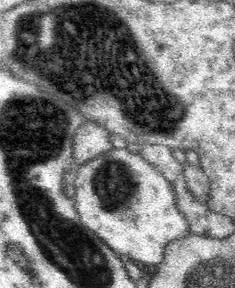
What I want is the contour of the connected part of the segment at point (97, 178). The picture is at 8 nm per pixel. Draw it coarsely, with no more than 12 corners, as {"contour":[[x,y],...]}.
{"contour":[[112,148],[76,173],[80,220],[158,267],[188,219],[172,181]]}

